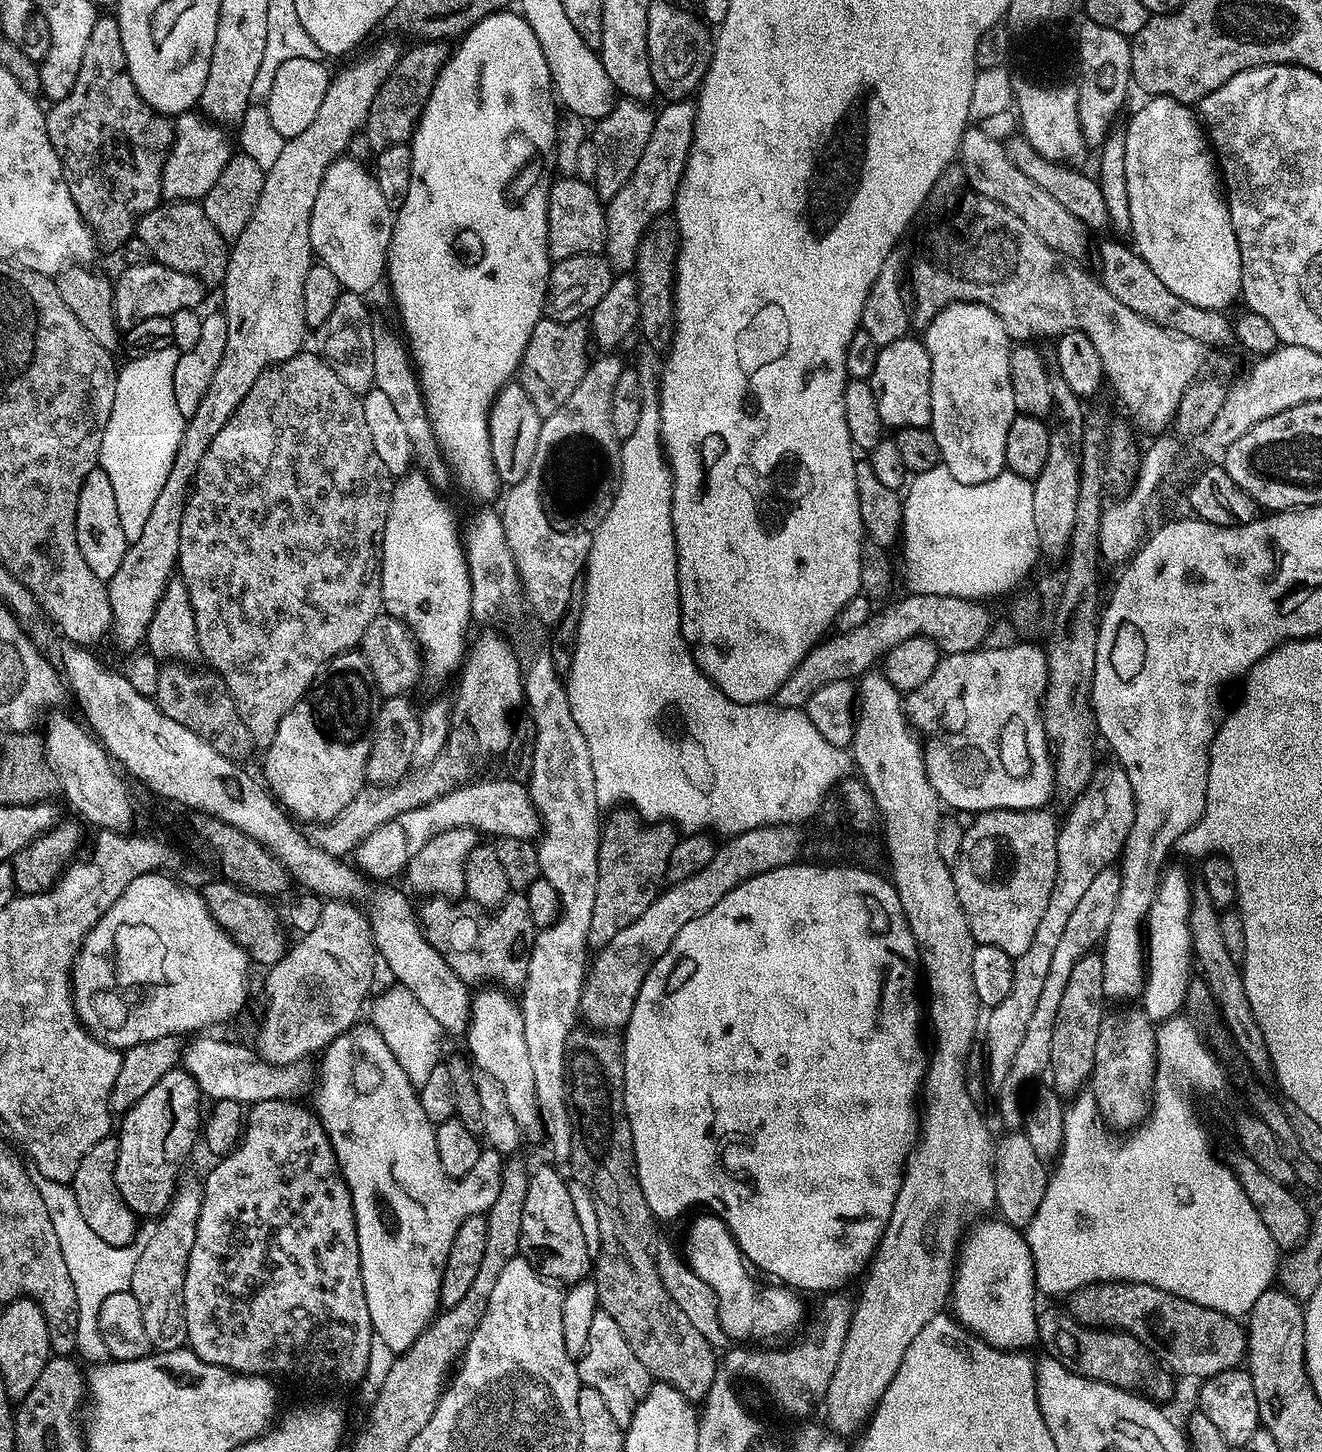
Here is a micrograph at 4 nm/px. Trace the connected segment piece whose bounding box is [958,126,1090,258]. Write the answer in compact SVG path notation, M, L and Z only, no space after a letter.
M969 126L964 129L964 136L960 139L960 151L958 153L958 164L964 174L967 187L975 195L984 196L988 200L998 202L1010 214L1022 218L1046 246L1055 248L1062 256L1069 258L1081 258L1088 252L1088 236L1090 229L1078 218L1066 210L1066 206L1061 206L1054 197L1046 194L1042 186L1037 186L1014 162L1010 162L1007 147L1000 144L988 132L983 132L983 127Z

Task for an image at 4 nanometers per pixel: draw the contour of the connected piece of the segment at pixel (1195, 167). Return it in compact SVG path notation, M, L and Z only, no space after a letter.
M1155 96L1143 101L1145 104L1129 118L1124 128L1126 138L1126 194L1130 194L1130 218L1132 230L1130 233L1131 243L1140 257L1158 274L1158 279L1166 285L1166 290L1178 294L1178 298L1186 298L1186 302L1194 302L1194 306L1203 308L1227 309L1227 304L1232 304L1240 296L1240 283L1242 282L1242 258L1238 250L1238 238L1234 234L1234 226L1230 222L1230 210L1226 193L1222 187L1222 176L1218 171L1214 153L1206 139L1206 133L1198 119L1197 113L1189 105L1180 104L1169 96Z

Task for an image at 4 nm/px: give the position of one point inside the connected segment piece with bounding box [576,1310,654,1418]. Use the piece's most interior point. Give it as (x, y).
(607, 1364)

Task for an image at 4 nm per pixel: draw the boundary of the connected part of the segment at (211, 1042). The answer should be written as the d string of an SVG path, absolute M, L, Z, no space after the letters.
M208 1035L197 1037L196 1040L193 1042L193 1044L189 1043L187 1047L185 1047L183 1053L182 1053L182 1067L185 1072L188 1072L192 1077L194 1078L194 1082L197 1086L199 1086L201 1093L208 1099L210 1097L211 1101L218 1101L218 1100L224 1100L224 1101L238 1101L241 1104L247 1104L247 1105L254 1105L257 1104L259 1101L276 1101L276 1100L291 1100L297 1099L296 1096L300 1095L308 1086L310 1086L310 1080L308 1084L308 1072L306 1069L304 1069L303 1065L274 1065L274 1064L267 1064L264 1060L261 1060L259 1058L248 1058L248 1050L244 1046L240 1046L234 1042L228 1042L226 1040L222 1040L220 1038L212 1038Z

